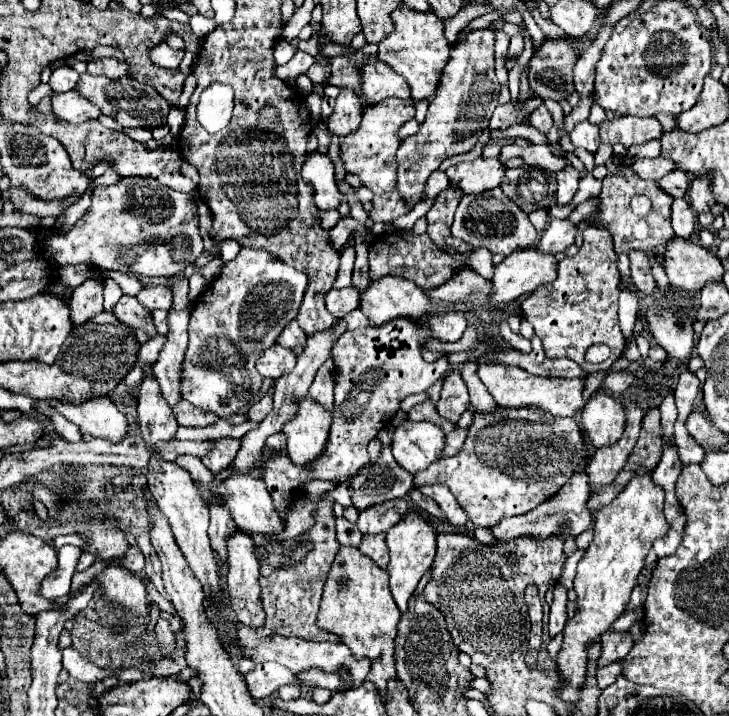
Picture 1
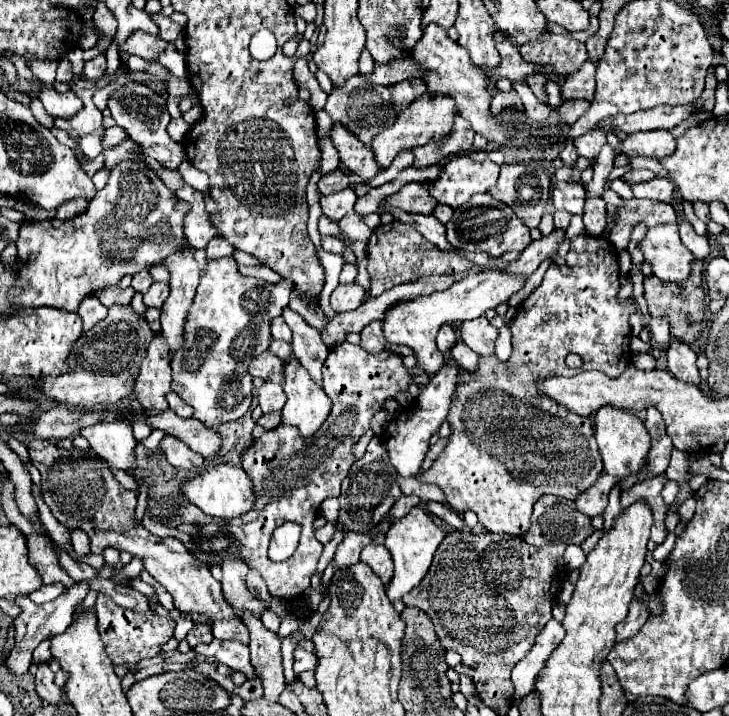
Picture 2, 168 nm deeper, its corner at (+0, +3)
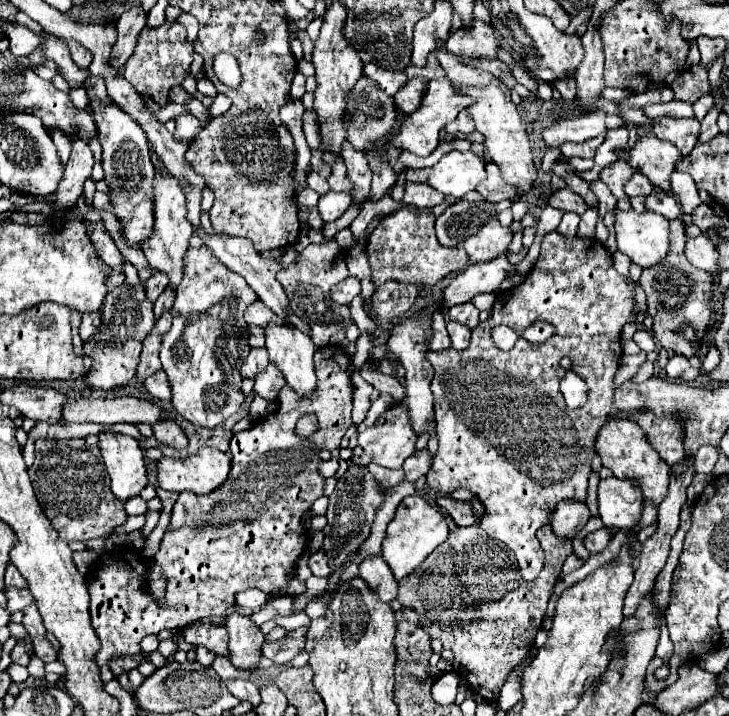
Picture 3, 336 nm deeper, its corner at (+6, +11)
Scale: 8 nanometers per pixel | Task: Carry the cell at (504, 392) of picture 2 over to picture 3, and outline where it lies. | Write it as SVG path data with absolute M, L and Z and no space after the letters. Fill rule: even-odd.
M552 231L544 235L540 257L524 281L496 295L490 319L472 331L470 345L464 351L446 349L426 353L426 359L430 359L434 367L432 393L438 433L438 453L428 471L428 485L444 495L450 495L460 487L470 489L486 509L480 527L516 553L524 581L534 581L544 565L544 551L536 539L536 531L550 523L556 505L564 499L586 501L594 437L610 411L614 411L612 381L622 357L620 333L630 321L632 309L634 287L628 277L622 277L614 269L612 255L598 239L564 237ZM540 319L556 327L556 335L546 343L534 345L520 337L510 351L502 351L494 345L490 335L492 327L508 325L520 335L528 325ZM564 355L572 359L572 371L576 371L588 385L590 401L578 409L568 409L560 393L560 379L566 375L566 369L562 369L558 361Z

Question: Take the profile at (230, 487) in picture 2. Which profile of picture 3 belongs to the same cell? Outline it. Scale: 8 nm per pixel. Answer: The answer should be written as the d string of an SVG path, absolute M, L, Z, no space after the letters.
M202 447L186 459L162 457L156 461L158 483L164 491L210 493L226 481L230 473L230 455L218 449Z

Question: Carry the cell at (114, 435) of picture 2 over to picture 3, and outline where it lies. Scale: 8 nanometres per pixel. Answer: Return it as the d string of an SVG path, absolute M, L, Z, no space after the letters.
M100 433L100 451L112 479L112 493L124 503L148 485L146 465L138 441L128 435Z

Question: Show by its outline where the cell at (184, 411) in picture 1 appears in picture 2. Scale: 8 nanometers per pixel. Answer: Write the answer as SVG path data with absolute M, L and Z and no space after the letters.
M170 391L170 393L166 395L166 399L168 399L170 409L172 409L176 415L180 415L180 417L184 417L184 419L192 417L192 407L190 407L188 403L184 403L184 399L180 399L174 391Z

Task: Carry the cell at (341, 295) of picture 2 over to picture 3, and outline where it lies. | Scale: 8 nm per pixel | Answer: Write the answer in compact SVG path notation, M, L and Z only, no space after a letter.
M346 277L344 281L332 287L332 301L340 305L348 305L356 295L360 295L360 281L356 277Z

